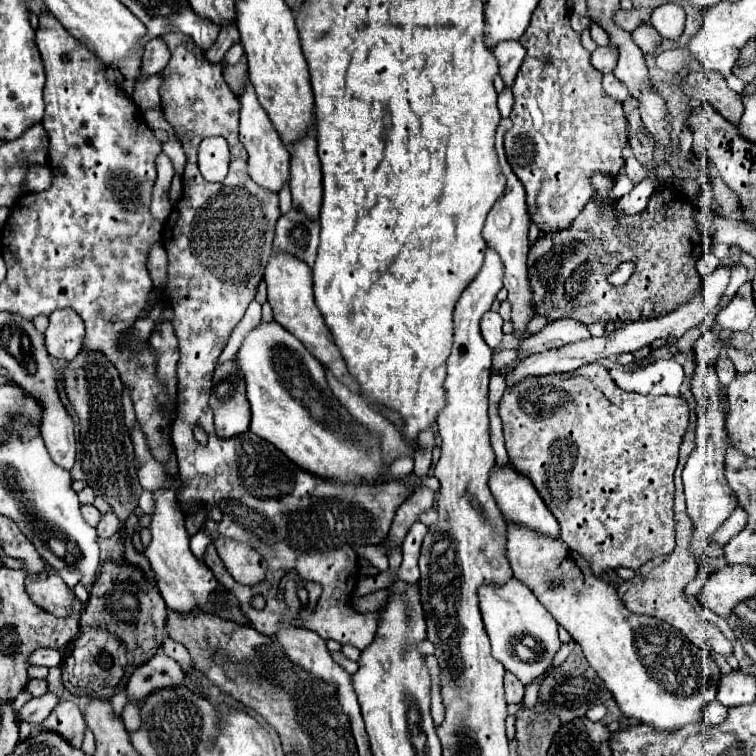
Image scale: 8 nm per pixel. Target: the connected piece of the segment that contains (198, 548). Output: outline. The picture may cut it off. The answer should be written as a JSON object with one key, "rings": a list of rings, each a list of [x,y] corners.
{"rings":[[[202,528],[190,538],[190,550],[198,560],[202,560],[202,554],[208,544],[210,544],[210,534],[202,534]]]}

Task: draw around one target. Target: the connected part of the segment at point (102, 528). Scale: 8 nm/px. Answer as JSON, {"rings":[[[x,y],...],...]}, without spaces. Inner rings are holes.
{"rings":[[[114,512],[104,514],[104,516],[102,516],[102,520],[100,520],[100,524],[96,526],[96,530],[98,530],[98,536],[100,536],[100,538],[112,538],[112,536],[118,532],[118,528],[120,528],[120,520],[116,518],[116,514],[114,514]]]}

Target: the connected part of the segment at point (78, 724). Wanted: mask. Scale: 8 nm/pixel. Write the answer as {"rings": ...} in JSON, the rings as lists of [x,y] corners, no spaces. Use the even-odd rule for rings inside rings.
{"rings":[[[60,702],[52,710],[52,714],[40,724],[40,730],[56,730],[56,734],[66,738],[66,742],[70,742],[74,748],[80,748],[84,728],[84,716],[74,702]]]}

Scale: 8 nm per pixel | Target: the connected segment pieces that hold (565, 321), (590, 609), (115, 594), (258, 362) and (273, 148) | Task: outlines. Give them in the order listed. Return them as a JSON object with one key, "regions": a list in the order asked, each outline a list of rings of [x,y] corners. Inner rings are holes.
{"regions":[[[[562,318],[558,322],[548,322],[538,334],[528,336],[526,340],[520,342],[518,358],[512,364],[508,364],[504,368],[492,366],[490,374],[502,374],[506,380],[506,378],[510,378],[510,370],[514,370],[514,366],[518,366],[518,362],[522,362],[522,358],[528,358],[530,354],[544,352],[550,348],[560,348],[560,346],[570,344],[570,342],[586,340],[586,338],[590,338],[588,326],[584,326],[582,322],[574,322],[574,318]]],[[[506,522],[506,558],[510,562],[514,578],[524,582],[554,616],[554,620],[568,630],[576,644],[582,646],[588,664],[604,680],[606,688],[614,694],[620,710],[628,718],[636,718],[638,722],[652,724],[654,728],[666,732],[702,720],[702,706],[714,700],[720,672],[716,662],[696,644],[692,644],[680,630],[654,616],[638,616],[634,612],[628,612],[618,598],[614,584],[602,580],[600,576],[594,576],[590,566],[586,566],[586,560],[580,554],[574,554],[574,550],[568,550],[560,536],[548,538],[546,534],[526,530],[526,526],[510,526],[510,522]]],[[[128,562],[102,564],[80,618],[80,632],[98,628],[98,618],[102,628],[112,634],[118,634],[136,664],[146,662],[146,658],[152,658],[164,642],[166,602],[158,594],[158,588],[150,584],[146,576]]],[[[262,322],[242,342],[236,362],[246,378],[246,394],[252,408],[250,430],[274,444],[298,468],[318,474],[318,478],[342,478],[342,482],[386,482],[388,466],[382,466],[378,438],[366,434],[330,394],[326,370],[304,348],[304,344],[284,330],[278,322]],[[302,400],[318,400],[324,406],[324,418],[314,418]]],[[[248,84],[244,94],[240,96],[240,142],[244,144],[244,148],[248,152],[248,176],[258,186],[268,188],[278,194],[282,190],[282,186],[288,182],[290,154],[288,154],[286,146],[282,144],[278,132],[274,130],[270,118],[266,116],[264,108],[260,106],[252,84]]]]}

